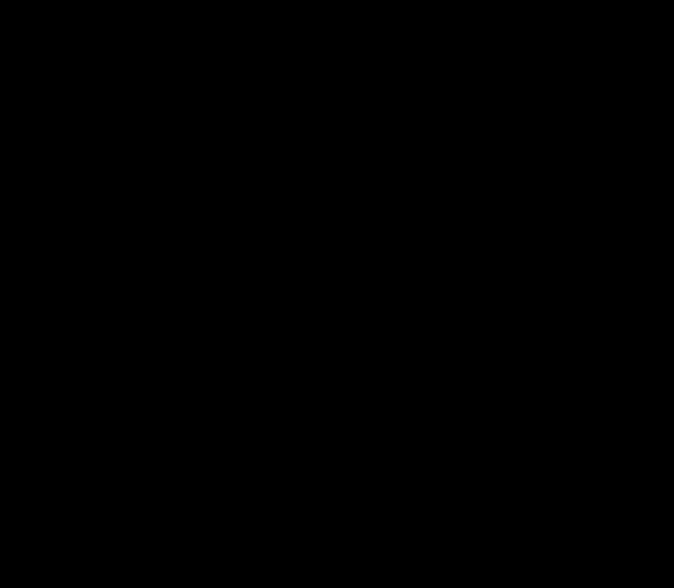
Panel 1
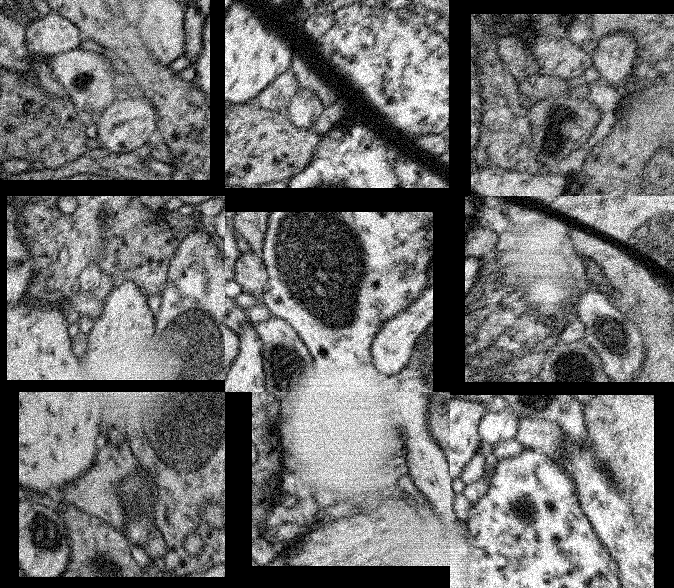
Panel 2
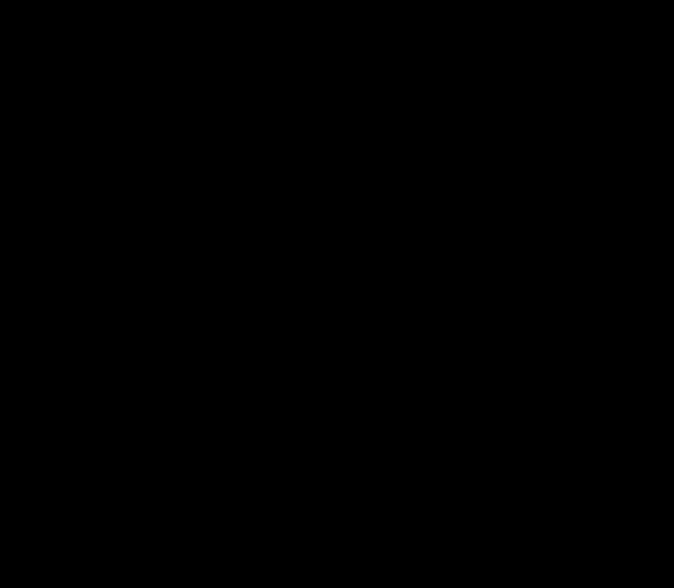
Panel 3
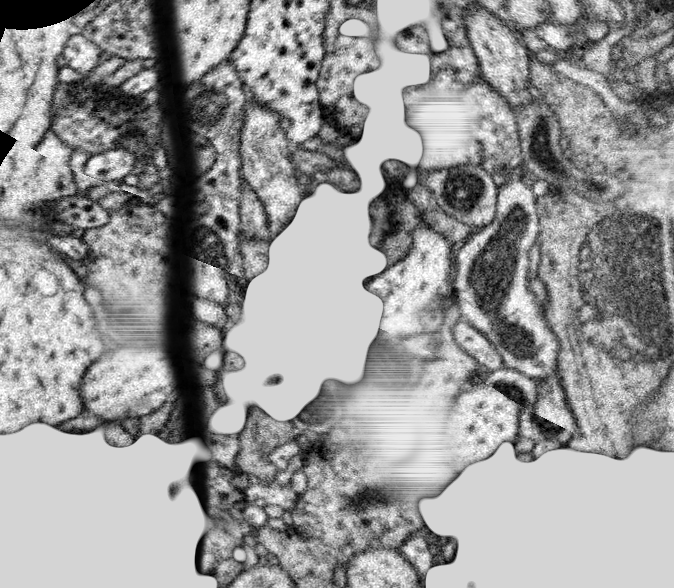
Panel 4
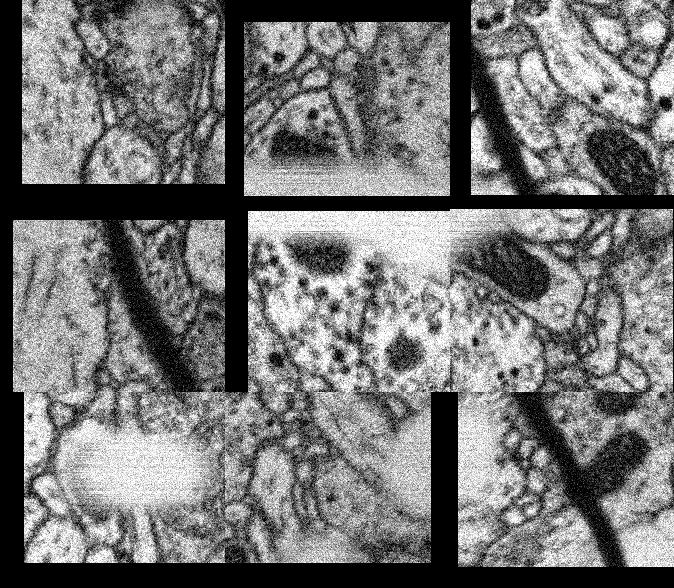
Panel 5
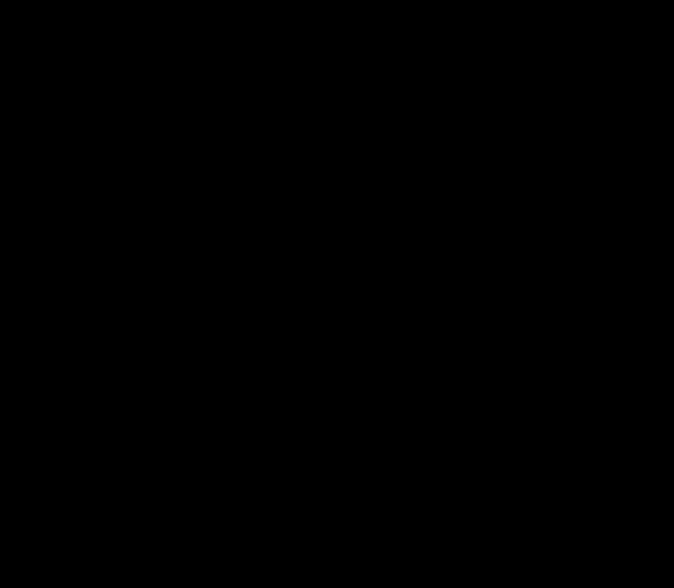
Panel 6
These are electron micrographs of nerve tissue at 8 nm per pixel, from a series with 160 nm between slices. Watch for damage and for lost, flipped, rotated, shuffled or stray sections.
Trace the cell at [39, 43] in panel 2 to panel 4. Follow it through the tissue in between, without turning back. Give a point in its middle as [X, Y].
[82, 56]

